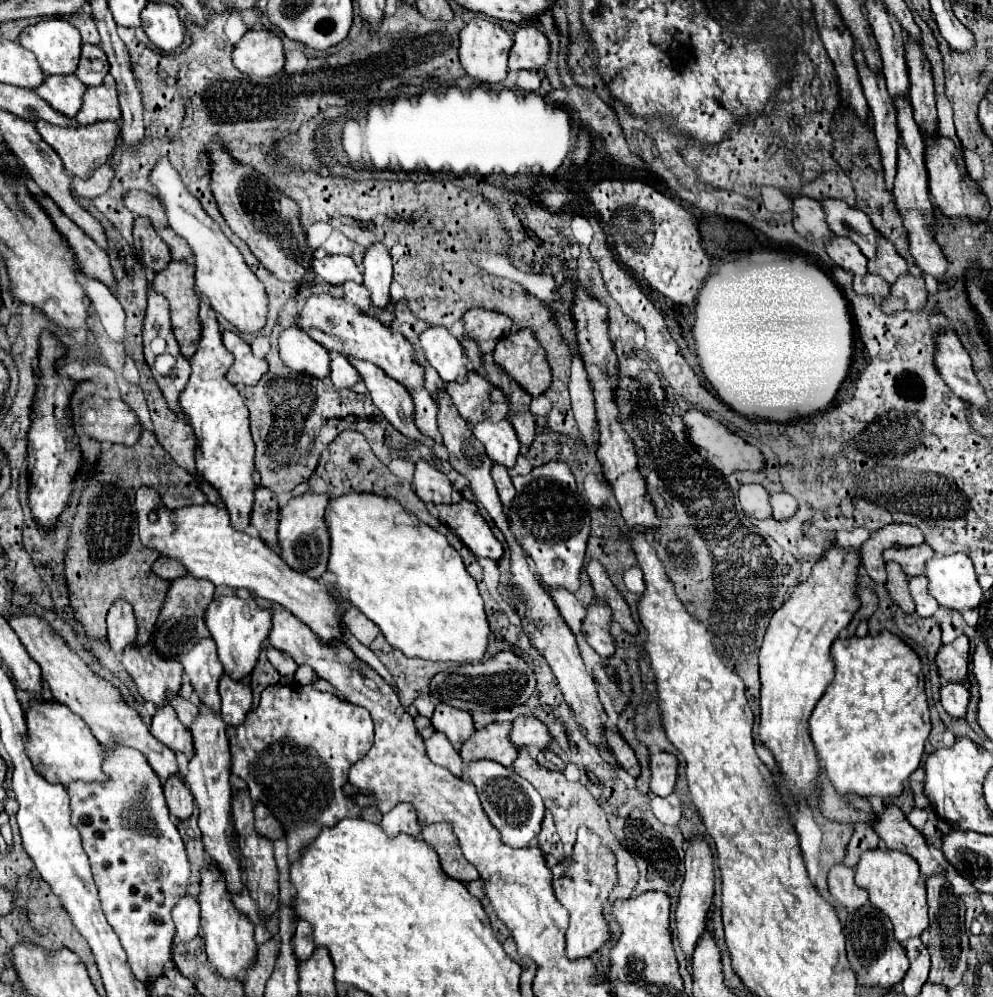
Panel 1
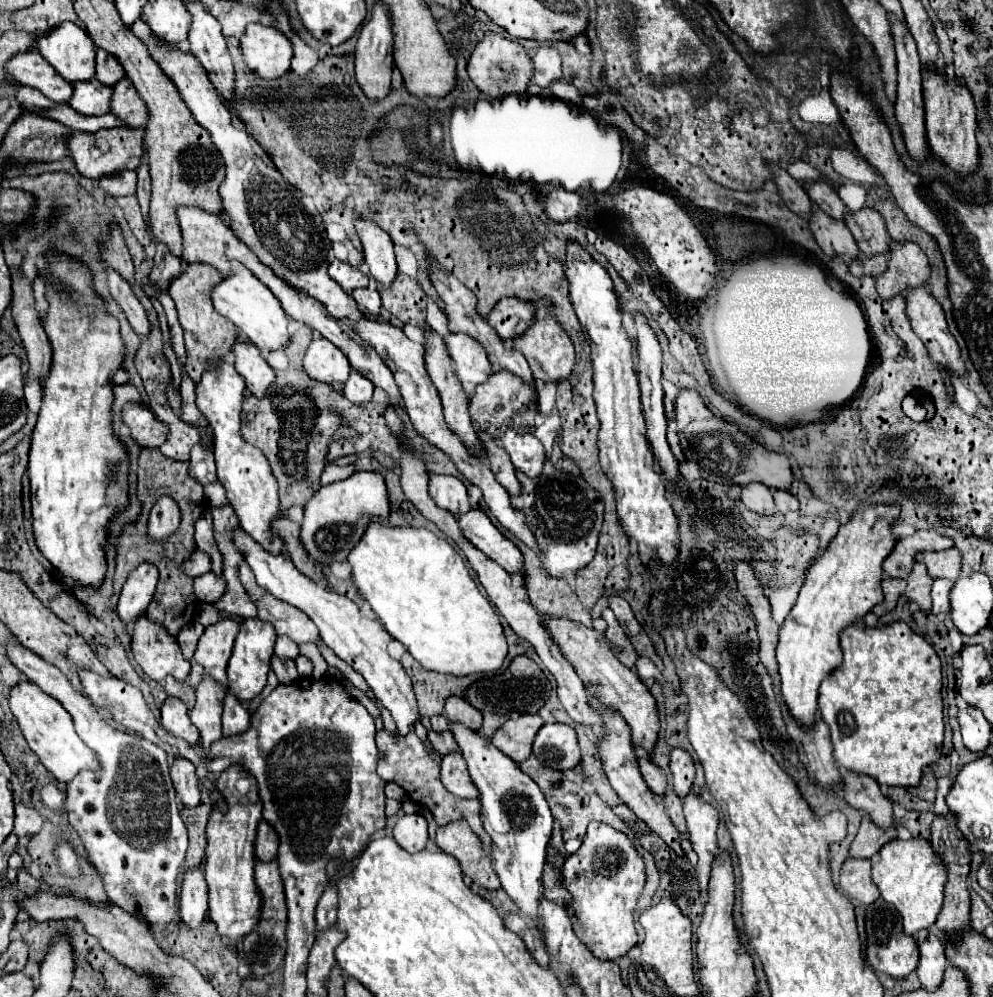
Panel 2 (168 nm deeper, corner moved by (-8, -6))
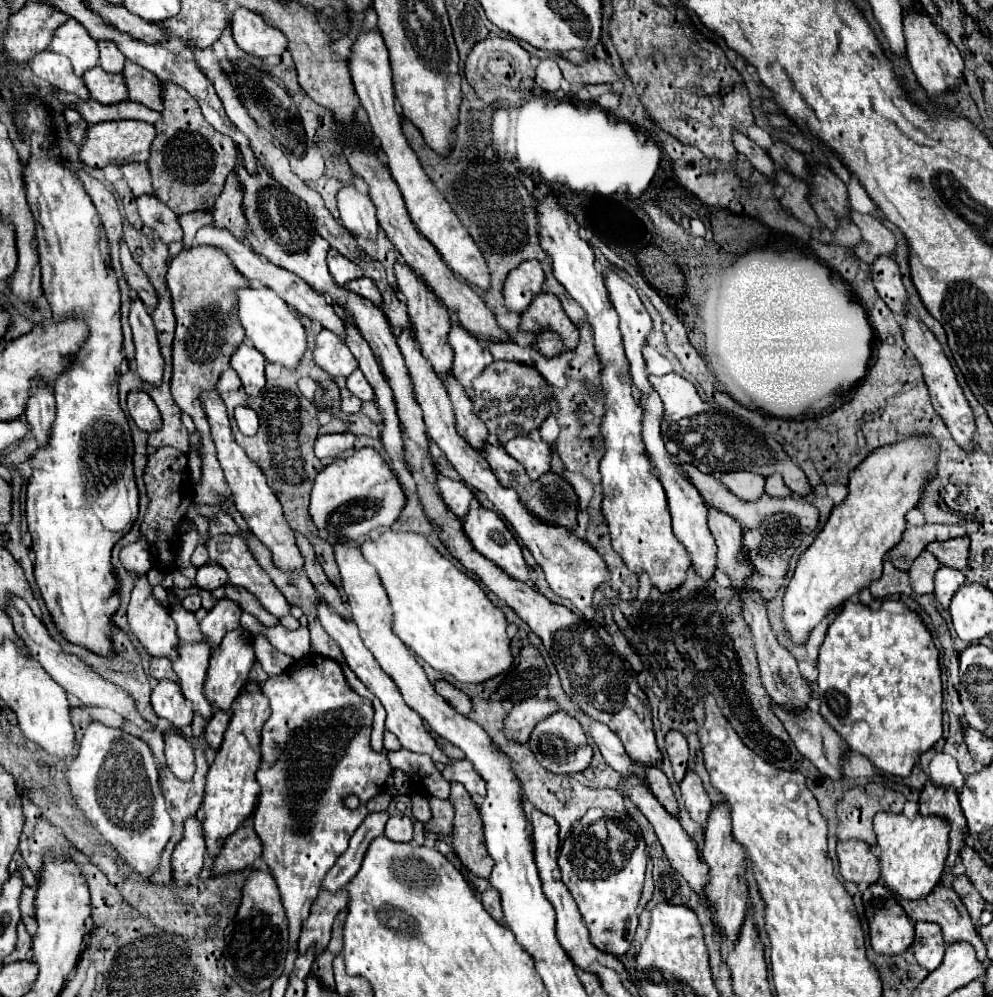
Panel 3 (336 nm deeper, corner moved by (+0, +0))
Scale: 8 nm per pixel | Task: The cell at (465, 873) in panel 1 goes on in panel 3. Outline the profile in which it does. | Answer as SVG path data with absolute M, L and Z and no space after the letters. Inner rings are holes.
M457 782L451 784L449 802L455 806L455 834L451 840L461 864L469 872L481 878L489 878L493 870L493 858L487 852L481 828L481 814L477 812L479 806L471 800L469 792Z

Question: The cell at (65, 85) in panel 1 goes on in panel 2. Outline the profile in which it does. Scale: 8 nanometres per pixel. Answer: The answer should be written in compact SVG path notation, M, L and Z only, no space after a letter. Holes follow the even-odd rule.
M95 78L85 82L73 84L73 96L67 100L67 104L85 116L99 116L109 112L109 100L111 100L113 88L103 86Z

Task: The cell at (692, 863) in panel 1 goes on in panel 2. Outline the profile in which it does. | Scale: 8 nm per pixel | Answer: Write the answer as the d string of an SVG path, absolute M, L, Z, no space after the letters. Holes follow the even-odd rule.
M693 794L685 796L685 818L687 818L687 836L693 844L693 850L699 856L699 862L695 866L695 876L697 876L697 886L701 896L707 894L707 884L711 878L713 862L715 856L719 854L717 850L717 824L719 824L719 814L715 808L705 804Z

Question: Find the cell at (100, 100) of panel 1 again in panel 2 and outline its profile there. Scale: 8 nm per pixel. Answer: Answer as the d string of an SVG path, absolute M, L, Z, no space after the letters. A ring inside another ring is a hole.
M121 78L113 86L113 98L111 98L109 112L113 112L113 116L121 118L121 122L125 126L133 126L133 128L145 126L147 110L145 110L145 104L141 102L137 90L129 82L129 78Z

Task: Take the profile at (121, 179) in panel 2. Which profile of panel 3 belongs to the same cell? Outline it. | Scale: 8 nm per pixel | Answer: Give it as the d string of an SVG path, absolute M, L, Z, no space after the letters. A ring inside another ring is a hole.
M131 162L131 164L123 164L121 166L123 178L127 180L127 184L131 186L135 196L153 196L153 184L151 184L151 176L149 176L149 166L143 162Z

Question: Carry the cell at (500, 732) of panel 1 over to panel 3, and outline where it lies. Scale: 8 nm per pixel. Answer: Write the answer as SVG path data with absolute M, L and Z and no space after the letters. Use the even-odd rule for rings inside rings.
M529 698L519 702L511 714L505 720L505 734L511 740L517 740L519 744L525 744L529 740L529 734L533 732L533 728L547 716L555 714L559 710L559 704L553 698Z

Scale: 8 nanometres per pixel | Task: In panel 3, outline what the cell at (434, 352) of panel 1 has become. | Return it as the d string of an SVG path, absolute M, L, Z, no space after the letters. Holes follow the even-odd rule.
M453 326L449 332L449 344L453 348L453 376L463 384L469 398L473 398L471 380L493 362L487 344L477 344L469 332L461 326Z

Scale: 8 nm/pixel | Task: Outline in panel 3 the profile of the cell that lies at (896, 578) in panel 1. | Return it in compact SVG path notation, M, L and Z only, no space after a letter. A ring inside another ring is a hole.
M923 550L923 552L915 558L915 562L911 564L911 568L909 568L911 588L913 588L915 592L919 592L919 594L933 592L933 576L935 576L935 572L937 572L939 566L941 566L939 560L937 560L931 552Z

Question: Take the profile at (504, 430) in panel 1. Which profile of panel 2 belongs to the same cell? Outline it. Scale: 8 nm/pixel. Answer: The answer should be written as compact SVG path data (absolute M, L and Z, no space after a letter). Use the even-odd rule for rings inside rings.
M507 430L501 438L495 438L497 444L511 456L511 462L517 470L525 472L529 478L541 474L545 454L541 442L533 434L519 434L515 430Z

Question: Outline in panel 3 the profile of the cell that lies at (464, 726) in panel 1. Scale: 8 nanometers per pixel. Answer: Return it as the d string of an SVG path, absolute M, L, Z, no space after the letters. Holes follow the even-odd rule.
M437 680L435 682L435 690L437 694L441 694L459 714L467 716L471 712L471 700L467 694L463 694L461 690L457 690L453 684L449 684L447 680Z

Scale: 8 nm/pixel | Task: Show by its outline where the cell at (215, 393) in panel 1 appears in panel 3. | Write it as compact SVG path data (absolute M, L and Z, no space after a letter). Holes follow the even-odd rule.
M217 390L205 392L205 396L201 396L201 400L203 400L203 406L205 406L207 416L209 416L213 442L217 446L217 460L221 462L221 468L225 472L225 480L229 482L231 492L233 492L235 508L245 518L251 532L271 550L273 564L277 564L277 568L289 568L291 572L301 570L303 568L303 556L301 556L301 552L295 544L295 534L293 534L293 530L289 528L289 524L283 516L283 508L281 508L277 496L273 494L273 490L267 486L267 480L259 472L257 464L253 464L247 458L247 454L243 452L243 448L233 440L229 418L227 418L227 412L225 412L225 404L221 402Z

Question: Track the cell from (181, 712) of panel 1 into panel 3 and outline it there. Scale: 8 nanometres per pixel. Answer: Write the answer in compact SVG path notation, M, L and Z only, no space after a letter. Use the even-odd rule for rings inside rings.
M153 658L151 660L151 666L149 666L149 674L155 680L163 680L163 678L177 680L177 674L171 668L171 660L165 660L165 658Z

